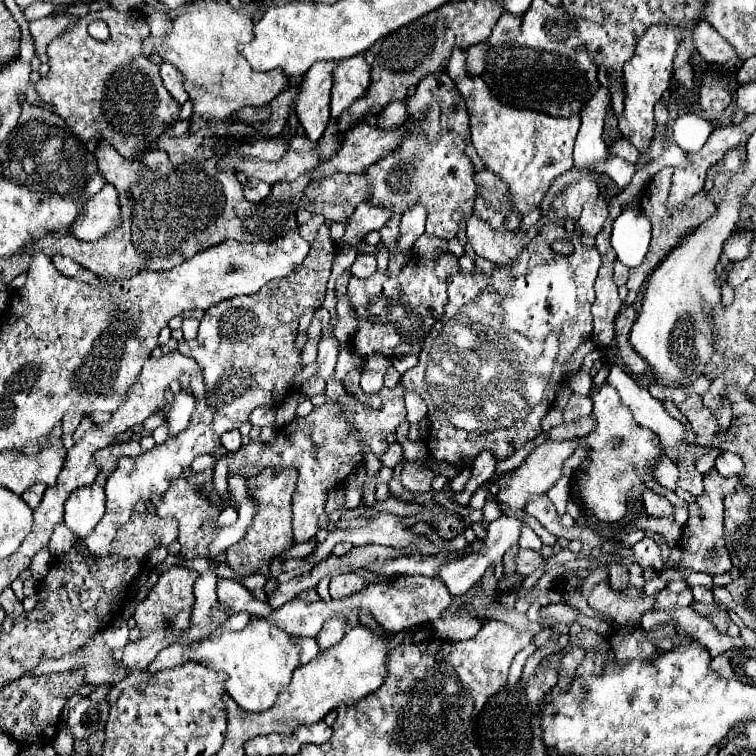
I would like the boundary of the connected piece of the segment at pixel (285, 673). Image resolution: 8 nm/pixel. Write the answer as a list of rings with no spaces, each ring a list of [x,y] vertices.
[[[257,619],[241,631],[223,633],[217,639],[205,639],[187,649],[187,655],[217,673],[227,675],[225,691],[237,701],[245,711],[265,711],[269,709],[281,689],[289,685],[293,671],[299,667],[301,647],[295,643],[297,637],[289,637],[281,627],[269,623],[267,619]]]

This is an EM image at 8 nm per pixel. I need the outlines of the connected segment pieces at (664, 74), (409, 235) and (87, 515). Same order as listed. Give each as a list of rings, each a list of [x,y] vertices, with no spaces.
[[[665,25],[651,27],[635,47],[633,59],[625,65],[623,79],[625,79],[625,111],[619,119],[619,131],[621,135],[631,141],[639,153],[649,149],[649,143],[653,139],[655,119],[653,119],[653,107],[669,89],[671,75],[673,75],[673,57],[677,51],[677,45],[681,41],[681,29],[671,29]]]
[[[413,205],[403,217],[399,225],[399,239],[397,239],[397,251],[405,253],[413,247],[413,243],[423,235],[425,231],[425,207],[423,205]]]
[[[97,483],[73,491],[65,501],[65,525],[77,537],[87,537],[95,529],[103,513],[105,513],[105,491]]]

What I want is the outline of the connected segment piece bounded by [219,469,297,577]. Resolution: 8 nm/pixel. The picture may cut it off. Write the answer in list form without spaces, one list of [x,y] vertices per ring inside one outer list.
[[[263,469],[261,475],[257,475],[255,479],[249,481],[249,493],[251,493],[251,499],[255,501],[257,513],[255,513],[245,537],[239,543],[235,543],[233,547],[229,547],[225,553],[221,553],[219,563],[229,561],[231,567],[235,567],[235,569],[239,569],[239,565],[241,565],[241,571],[247,571],[247,575],[261,573],[261,575],[269,577],[271,557],[281,555],[293,543],[291,495],[295,491],[295,483],[297,483],[295,469]]]

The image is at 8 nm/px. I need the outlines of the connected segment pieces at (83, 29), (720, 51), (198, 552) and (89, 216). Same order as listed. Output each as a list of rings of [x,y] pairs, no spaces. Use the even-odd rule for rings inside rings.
[[[107,9],[99,11],[99,19],[109,25],[109,39],[97,41],[87,33],[93,13],[81,17],[73,29],[51,41],[47,49],[51,71],[39,79],[35,89],[45,103],[55,107],[55,113],[67,121],[83,143],[95,139],[93,135],[105,133],[105,141],[115,141],[113,145],[117,145],[117,151],[125,159],[131,159],[135,151],[149,145],[147,137],[155,127],[175,123],[181,105],[177,105],[177,101],[173,101],[171,93],[165,89],[159,75],[159,65],[141,55],[141,41],[149,37],[145,15],[137,9]]]
[[[707,21],[695,27],[695,49],[707,63],[725,63],[735,59],[735,49]]]
[[[177,477],[175,481],[171,481],[171,487],[167,489],[161,503],[157,505],[157,513],[161,517],[173,517],[179,523],[179,537],[177,539],[181,543],[181,553],[179,553],[181,561],[187,561],[193,557],[209,557],[209,545],[219,529],[215,525],[217,515],[219,515],[219,507],[215,501],[197,493],[195,487],[189,485],[189,481],[185,477]]]
[[[105,183],[105,187],[97,195],[89,197],[85,205],[85,215],[73,227],[73,235],[81,241],[97,241],[113,227],[117,227],[119,221],[121,221],[121,209],[117,191],[111,183]]]

